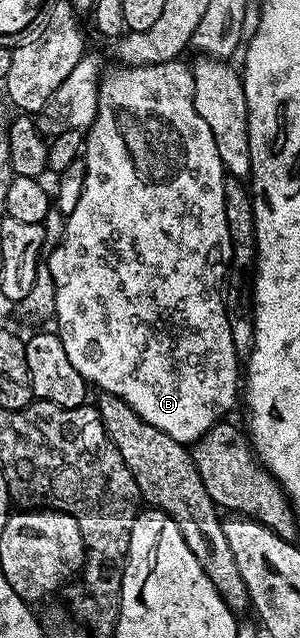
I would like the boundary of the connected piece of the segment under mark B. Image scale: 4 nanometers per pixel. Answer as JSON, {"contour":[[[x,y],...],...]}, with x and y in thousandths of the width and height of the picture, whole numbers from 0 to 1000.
{"contour":[[[587,92],[530,100],[390,103],[330,124],[327,171],[280,213],[280,298],[267,304],[267,317],[253,317],[253,329],[220,340],[207,376],[163,397],[160,418],[187,442],[177,494],[177,500],[193,502],[187,519],[200,536],[213,536],[213,550],[227,553],[240,574],[253,574],[290,603],[313,607],[317,602],[327,614],[387,618],[387,624],[427,630],[480,661],[520,668],[520,674],[547,674],[560,687],[587,687],[587,693],[633,699],[750,654],[740,650],[777,636],[790,621],[797,625],[800,560],[760,505],[740,445],[740,437],[757,437],[767,412],[760,342],[747,335],[747,285],[757,277],[733,241],[720,241],[720,223],[707,223],[707,204],[693,204],[693,191],[653,179],[637,102],[607,99],[603,92]]]}

